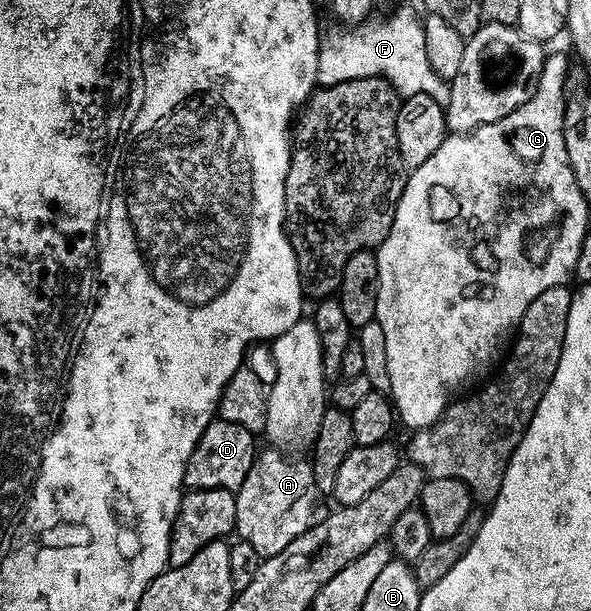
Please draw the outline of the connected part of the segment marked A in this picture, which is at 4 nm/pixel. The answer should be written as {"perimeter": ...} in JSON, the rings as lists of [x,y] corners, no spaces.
{"perimeter":[[[269,448],[254,457],[251,472],[247,472],[247,480],[235,491],[237,495],[237,529],[236,537],[242,542],[251,544],[262,559],[275,556],[295,540],[295,536],[303,536],[315,524],[319,524],[326,516],[326,495],[319,492],[319,484],[315,484],[315,472],[312,461],[301,458],[288,458],[277,448]]]}

